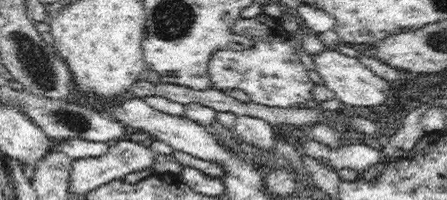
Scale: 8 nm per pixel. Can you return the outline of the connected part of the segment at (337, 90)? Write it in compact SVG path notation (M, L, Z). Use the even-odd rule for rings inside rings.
M328 49L311 56L315 62L315 70L320 74L324 84L334 91L335 96L345 107L351 109L354 106L380 106L390 98L392 86L386 79L380 78L368 69L358 57L349 57Z

